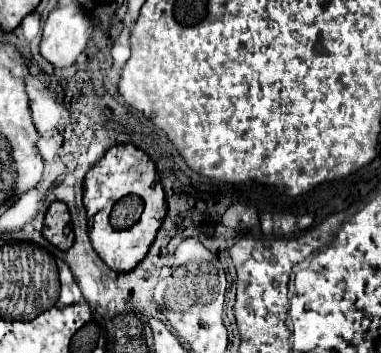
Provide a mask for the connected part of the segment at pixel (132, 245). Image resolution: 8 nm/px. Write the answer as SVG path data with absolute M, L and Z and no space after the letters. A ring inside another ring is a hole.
M116 145L112 149L108 149L106 155L86 173L84 207L88 213L90 241L92 241L94 251L98 253L98 257L112 271L118 271L118 273L132 271L146 257L146 253L156 237L156 231L160 229L164 215L166 215L166 195L160 185L160 179L158 179L152 159L144 151L136 149L134 145ZM128 193L140 195L144 199L146 207L144 207L140 221L134 227L124 229L124 231L116 231L116 229L112 229L108 217L110 217L114 203Z

